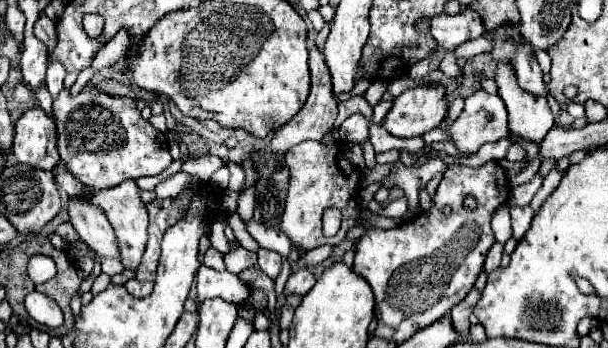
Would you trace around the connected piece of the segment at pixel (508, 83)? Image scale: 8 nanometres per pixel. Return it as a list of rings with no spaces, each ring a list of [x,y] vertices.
[[[509,63],[497,65],[495,83],[499,87],[499,97],[509,111],[509,131],[523,139],[535,143],[543,141],[547,131],[553,127],[555,119],[545,97],[535,97],[517,85],[517,79]]]

